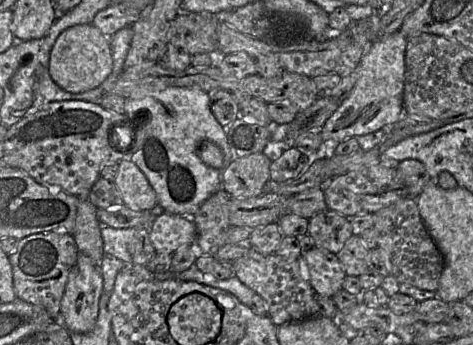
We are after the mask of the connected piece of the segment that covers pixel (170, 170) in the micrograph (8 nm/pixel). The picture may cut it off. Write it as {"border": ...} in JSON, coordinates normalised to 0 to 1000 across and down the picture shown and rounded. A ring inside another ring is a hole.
{"border":[[[351,252],[342,261],[298,267],[298,281],[264,284],[264,330],[296,322],[283,351],[258,368],[275,368],[277,467],[307,504],[330,557],[334,597],[351,617],[402,626],[461,548],[469,542],[469,507],[499,458],[490,441],[478,371],[463,359],[446,325],[440,270],[419,252]],[[429,409],[455,414],[471,446],[471,478],[452,487],[427,470],[419,426]]]}

